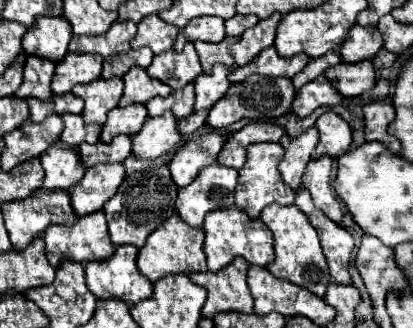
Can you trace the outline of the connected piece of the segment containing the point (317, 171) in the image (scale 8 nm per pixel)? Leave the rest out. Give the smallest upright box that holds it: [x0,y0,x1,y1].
[302,155,342,223]

